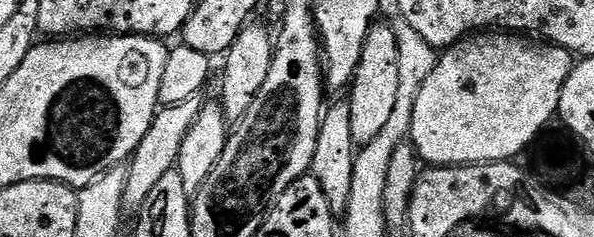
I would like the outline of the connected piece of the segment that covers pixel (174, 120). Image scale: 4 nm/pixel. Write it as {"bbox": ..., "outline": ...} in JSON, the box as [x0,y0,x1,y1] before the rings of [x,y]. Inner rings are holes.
{"bbox":[124,96,205,208],"outline":[[[197,96],[190,100],[182,100],[182,104],[165,106],[157,109],[156,119],[150,124],[146,136],[142,136],[142,144],[131,156],[126,166],[126,188],[124,189],[124,205],[128,208],[139,208],[150,196],[150,188],[176,168],[178,152],[182,148],[182,140],[186,140],[186,132],[190,132],[190,124],[198,120],[198,112],[204,106],[205,99]]]}

